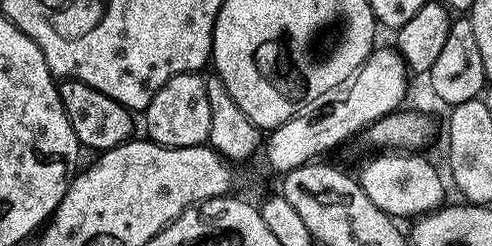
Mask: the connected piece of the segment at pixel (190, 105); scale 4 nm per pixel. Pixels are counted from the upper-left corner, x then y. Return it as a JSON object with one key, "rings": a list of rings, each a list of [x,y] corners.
{"rings":[[[187,72],[178,78],[174,78],[170,82],[166,82],[166,86],[162,86],[162,90],[158,90],[154,102],[150,102],[146,113],[146,119],[148,119],[148,132],[146,132],[146,136],[153,144],[157,144],[163,148],[205,147],[210,138],[210,121],[214,119],[214,114],[210,114],[208,80],[205,79],[203,75]]]}

